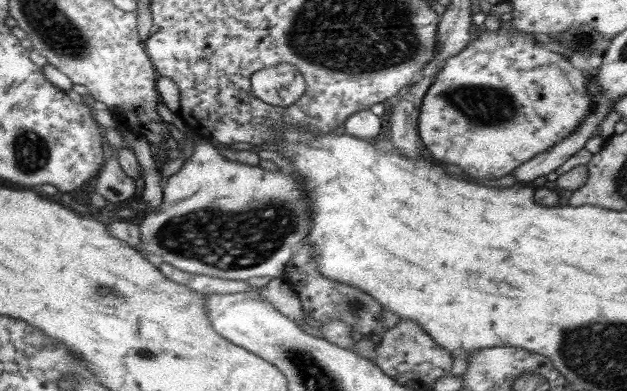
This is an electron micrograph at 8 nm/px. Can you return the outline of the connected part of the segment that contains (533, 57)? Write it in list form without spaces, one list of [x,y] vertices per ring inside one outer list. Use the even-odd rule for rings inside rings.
[[[481,29],[480,32],[478,32],[477,39],[469,42],[467,46],[456,55],[450,56],[446,60],[446,64],[433,78],[434,81],[430,84],[428,91],[423,97],[422,105],[420,106],[418,118],[420,137],[422,137],[424,145],[426,145],[426,149],[430,147],[430,153],[432,153],[436,159],[442,159],[442,161],[448,159],[450,163],[458,165],[460,169],[464,169],[468,175],[474,175],[474,177],[498,179],[498,177],[504,177],[510,174],[513,169],[521,166],[525,161],[529,161],[529,159],[532,159],[535,155],[550,149],[552,146],[559,143],[559,141],[563,141],[572,134],[573,131],[578,131],[584,118],[593,110],[593,96],[588,94],[588,90],[586,89],[589,81],[593,80],[590,74],[585,70],[574,67],[562,54],[541,47],[528,32],[511,32],[501,29],[490,31]]]

